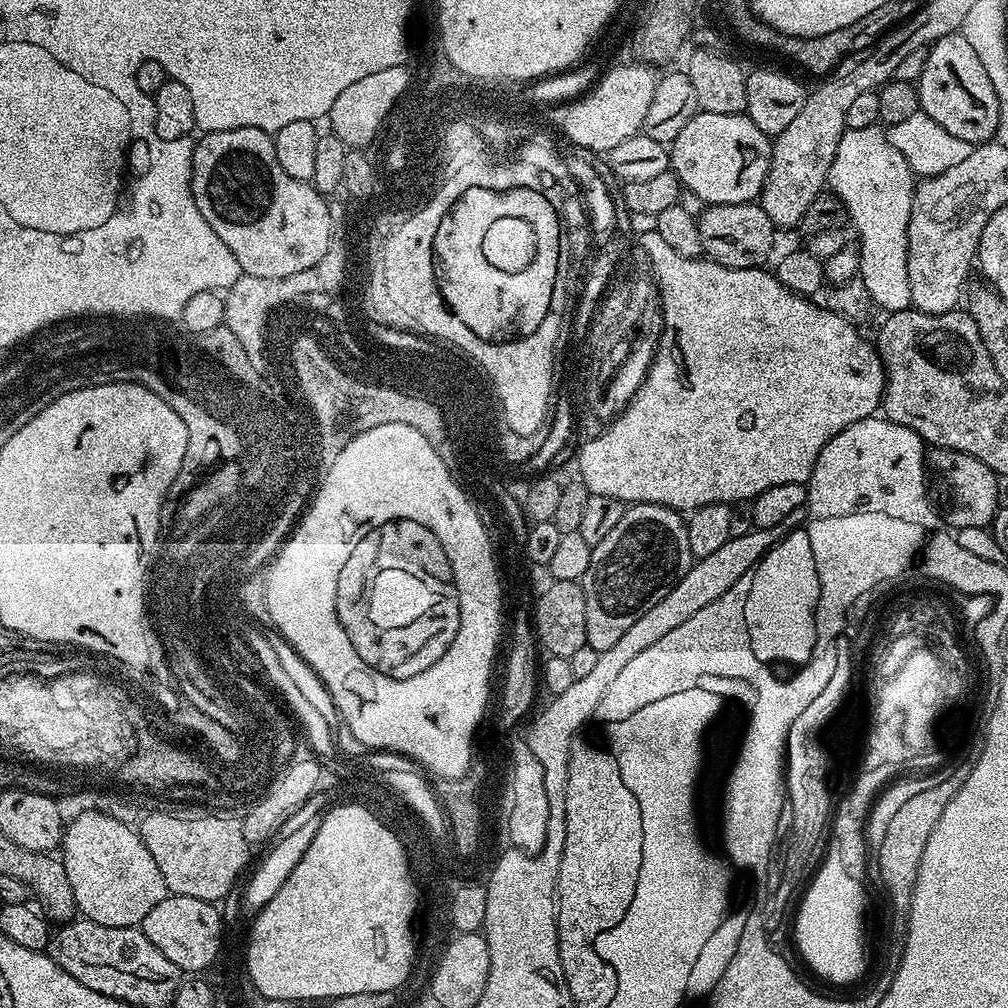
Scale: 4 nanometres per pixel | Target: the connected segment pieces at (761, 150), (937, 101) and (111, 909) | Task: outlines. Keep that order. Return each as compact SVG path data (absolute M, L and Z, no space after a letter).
M697 111L686 126L674 138L670 145L670 168L675 172L681 185L689 188L704 200L705 205L710 204L746 204L755 201L764 189L766 174L772 157L770 137L747 114L710 114Z
M960 32L943 36L928 48L926 66L918 81L919 111L925 112L942 130L962 138L969 146L989 143L998 130L998 98L986 66L974 54L974 46Z
M100 811L80 812L67 821L62 859L70 890L74 890L77 913L83 919L98 922L98 926L143 925L146 914L170 895L162 870L150 858L150 850L146 850L139 831L131 823L116 821Z

